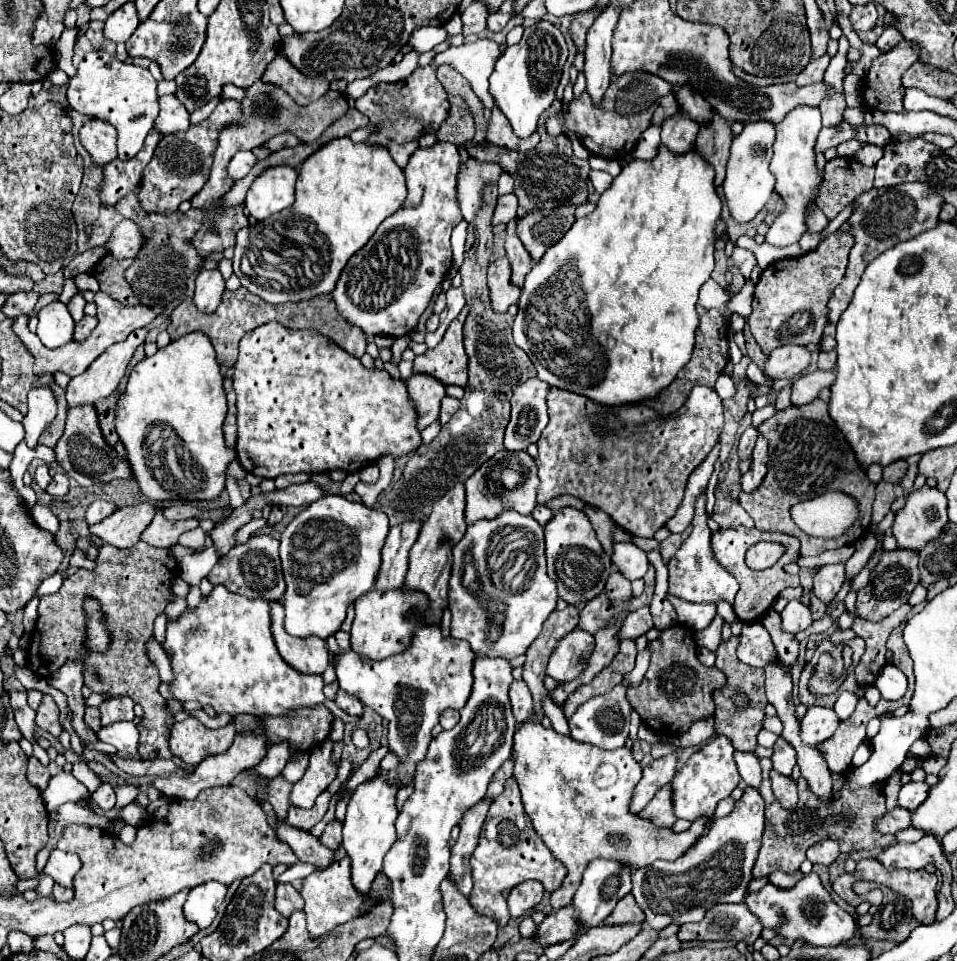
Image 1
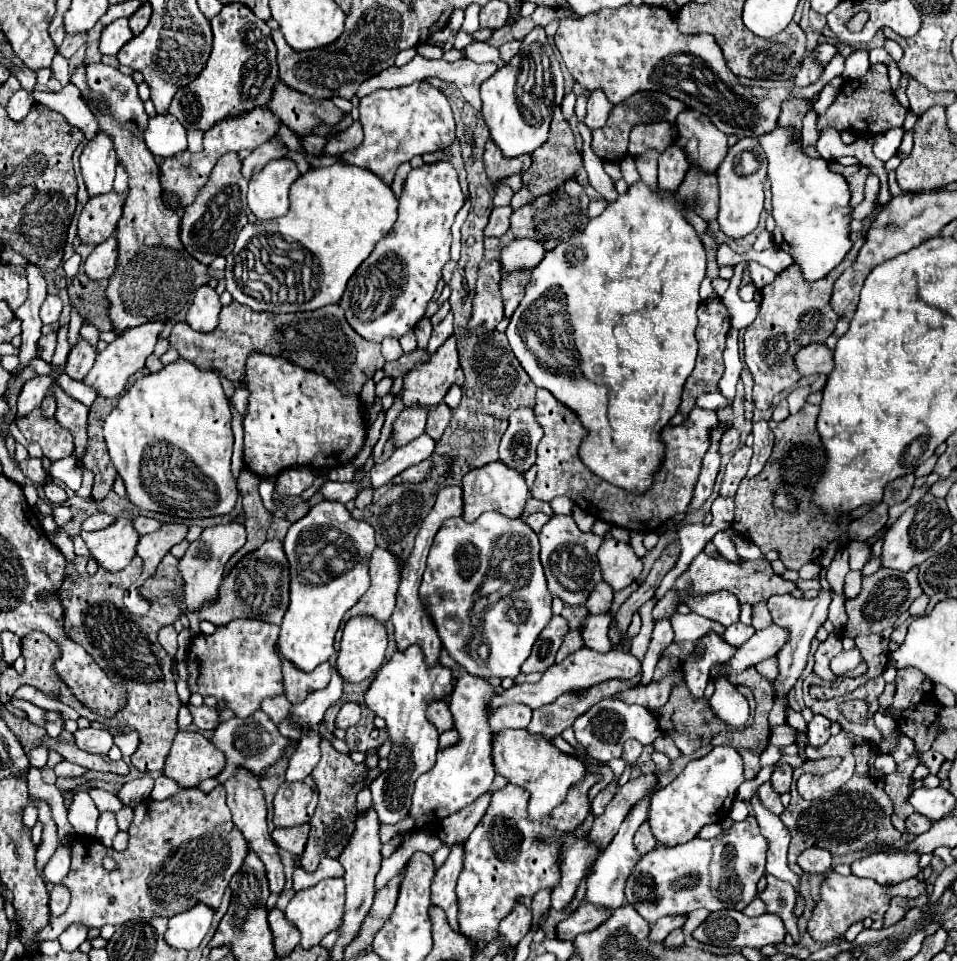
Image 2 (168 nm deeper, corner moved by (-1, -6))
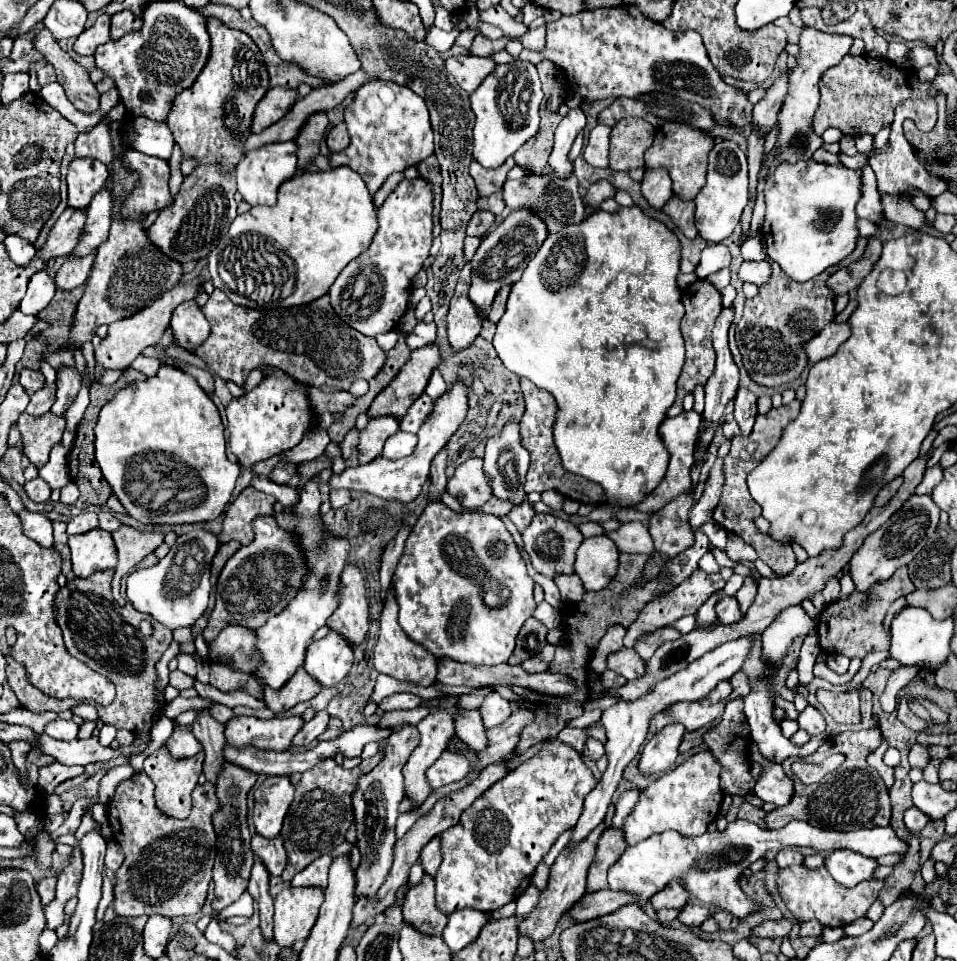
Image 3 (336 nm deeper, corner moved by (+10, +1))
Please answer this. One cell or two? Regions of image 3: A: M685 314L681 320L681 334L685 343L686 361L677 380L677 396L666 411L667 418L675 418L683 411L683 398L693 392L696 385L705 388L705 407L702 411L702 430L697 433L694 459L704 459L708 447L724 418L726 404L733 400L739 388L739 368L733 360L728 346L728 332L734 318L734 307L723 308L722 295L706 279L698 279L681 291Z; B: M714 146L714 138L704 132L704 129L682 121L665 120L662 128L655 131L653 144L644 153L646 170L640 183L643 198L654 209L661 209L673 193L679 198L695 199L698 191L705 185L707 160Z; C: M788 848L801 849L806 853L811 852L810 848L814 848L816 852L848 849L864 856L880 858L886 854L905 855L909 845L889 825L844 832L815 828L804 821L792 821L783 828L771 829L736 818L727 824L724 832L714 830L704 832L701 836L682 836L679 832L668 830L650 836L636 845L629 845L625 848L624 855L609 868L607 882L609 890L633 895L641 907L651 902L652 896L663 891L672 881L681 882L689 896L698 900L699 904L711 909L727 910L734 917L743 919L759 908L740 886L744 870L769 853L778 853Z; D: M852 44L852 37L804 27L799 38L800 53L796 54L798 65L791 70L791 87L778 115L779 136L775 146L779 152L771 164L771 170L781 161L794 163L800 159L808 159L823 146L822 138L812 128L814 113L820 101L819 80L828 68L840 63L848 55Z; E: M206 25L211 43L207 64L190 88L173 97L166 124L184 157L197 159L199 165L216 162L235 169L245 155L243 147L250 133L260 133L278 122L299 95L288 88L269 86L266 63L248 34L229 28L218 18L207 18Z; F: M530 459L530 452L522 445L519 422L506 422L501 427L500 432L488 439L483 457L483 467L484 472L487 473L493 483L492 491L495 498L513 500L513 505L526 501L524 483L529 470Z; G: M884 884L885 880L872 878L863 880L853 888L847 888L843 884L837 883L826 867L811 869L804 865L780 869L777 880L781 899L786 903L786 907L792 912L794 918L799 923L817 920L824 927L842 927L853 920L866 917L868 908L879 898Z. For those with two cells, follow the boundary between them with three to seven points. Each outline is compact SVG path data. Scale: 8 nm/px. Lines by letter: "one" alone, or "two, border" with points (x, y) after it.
A: two, border (723, 308), (715, 318), (711, 330), (714, 368), (705, 385)
B: two, border (645, 168), (663, 167), (669, 175), (673, 192)
C: one
D: one
E: two, border (271, 87), (253, 109), (250, 124), (251, 132)
F: one
G: one

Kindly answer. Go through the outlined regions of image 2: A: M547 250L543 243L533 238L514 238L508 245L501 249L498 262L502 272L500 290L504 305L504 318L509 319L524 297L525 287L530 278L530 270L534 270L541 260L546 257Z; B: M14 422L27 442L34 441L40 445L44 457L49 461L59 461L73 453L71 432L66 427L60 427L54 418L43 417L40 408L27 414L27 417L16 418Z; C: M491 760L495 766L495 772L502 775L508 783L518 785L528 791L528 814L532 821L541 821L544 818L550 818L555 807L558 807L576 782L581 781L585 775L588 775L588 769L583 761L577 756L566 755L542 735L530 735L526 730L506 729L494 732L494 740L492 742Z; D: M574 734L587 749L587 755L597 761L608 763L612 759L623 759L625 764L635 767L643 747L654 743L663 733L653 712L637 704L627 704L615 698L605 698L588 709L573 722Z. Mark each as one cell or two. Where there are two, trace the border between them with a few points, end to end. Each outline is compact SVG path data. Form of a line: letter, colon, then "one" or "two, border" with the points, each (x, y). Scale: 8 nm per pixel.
A: two, border (529, 270), (515, 270), (502, 274)
B: one
C: one
D: two, border (643, 746), (634, 738), (629, 738), (622, 745), (620, 758)

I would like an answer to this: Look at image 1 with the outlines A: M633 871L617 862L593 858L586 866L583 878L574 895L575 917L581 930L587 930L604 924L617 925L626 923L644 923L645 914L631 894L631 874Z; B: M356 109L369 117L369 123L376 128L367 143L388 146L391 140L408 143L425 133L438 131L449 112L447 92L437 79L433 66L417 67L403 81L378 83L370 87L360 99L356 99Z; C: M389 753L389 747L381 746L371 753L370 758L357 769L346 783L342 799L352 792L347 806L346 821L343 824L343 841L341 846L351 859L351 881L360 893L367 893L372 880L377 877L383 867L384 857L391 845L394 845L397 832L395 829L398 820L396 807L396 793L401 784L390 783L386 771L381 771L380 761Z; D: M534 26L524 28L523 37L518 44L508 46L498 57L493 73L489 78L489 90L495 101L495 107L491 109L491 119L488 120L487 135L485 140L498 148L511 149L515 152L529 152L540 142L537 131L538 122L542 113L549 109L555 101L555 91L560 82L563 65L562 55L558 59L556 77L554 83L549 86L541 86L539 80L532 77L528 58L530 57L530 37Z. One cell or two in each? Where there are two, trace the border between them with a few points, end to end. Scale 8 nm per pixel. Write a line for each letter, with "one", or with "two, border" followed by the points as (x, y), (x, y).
A: two, border (630, 893), (625, 894), (615, 904), (613, 911), (605, 919), (605, 923)
B: one
C: two, border (379, 769), (377, 773), (363, 781), (353, 791)
D: two, border (495, 106), (506, 117), (516, 135), (525, 137), (535, 132)

